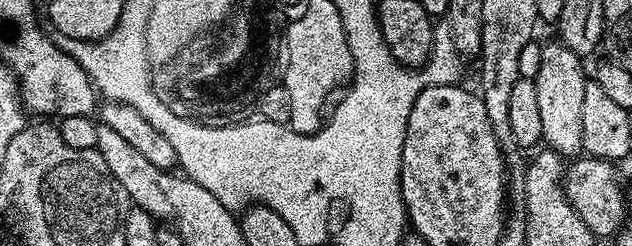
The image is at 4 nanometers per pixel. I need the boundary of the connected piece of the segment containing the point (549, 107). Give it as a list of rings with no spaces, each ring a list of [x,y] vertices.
[[[562,42],[542,43],[541,53],[543,62],[539,62],[539,74],[533,81],[535,94],[539,98],[539,115],[543,122],[541,138],[552,151],[561,153],[562,157],[573,158],[582,151],[583,117],[579,113],[583,107],[583,90],[587,83],[585,68],[581,65],[584,63],[582,57]]]

